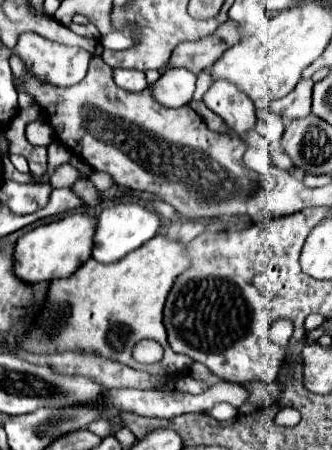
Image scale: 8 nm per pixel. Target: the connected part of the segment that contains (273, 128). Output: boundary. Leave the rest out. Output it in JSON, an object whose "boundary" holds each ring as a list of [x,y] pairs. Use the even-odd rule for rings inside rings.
{"boundary":[[[265,109],[265,111],[259,111],[257,113],[257,133],[259,135],[265,135],[267,139],[281,139],[283,131],[285,131],[285,121],[281,117],[277,117],[273,111]]]}

